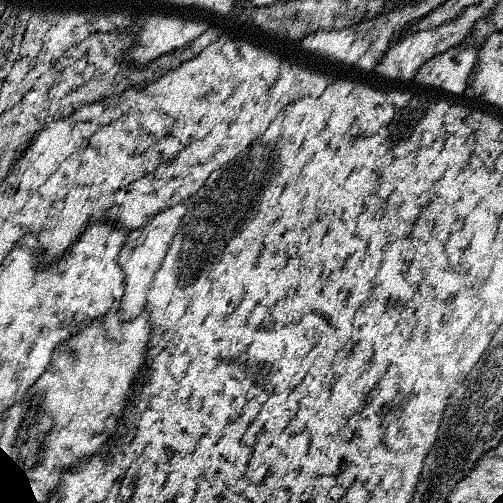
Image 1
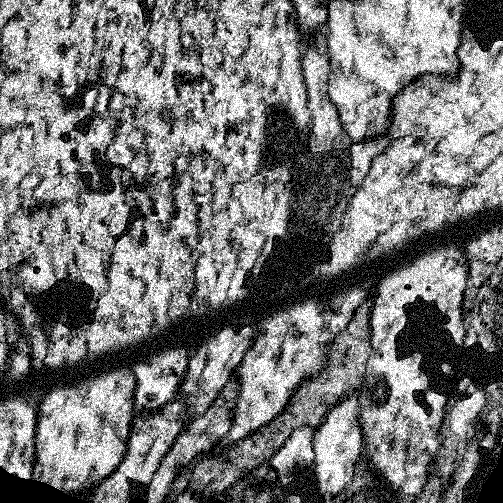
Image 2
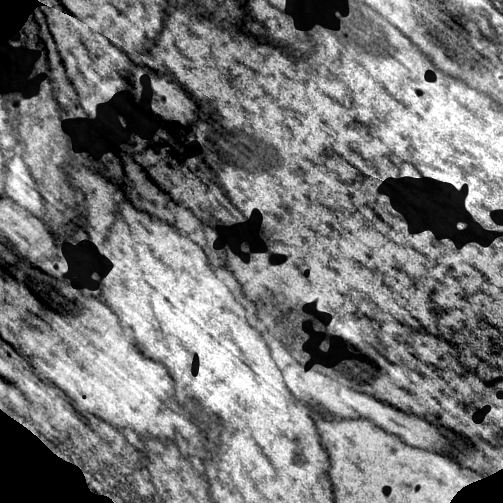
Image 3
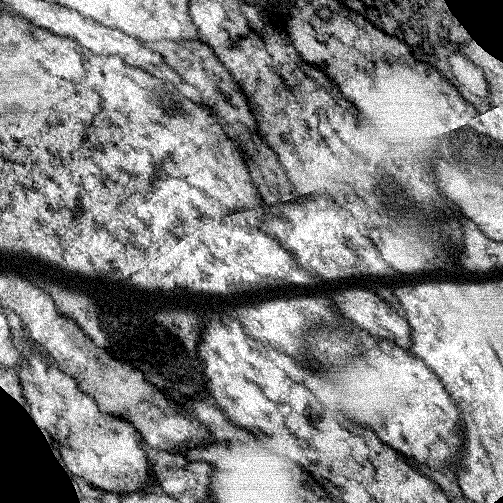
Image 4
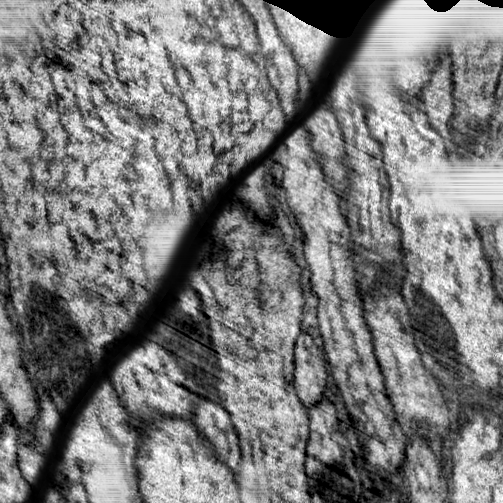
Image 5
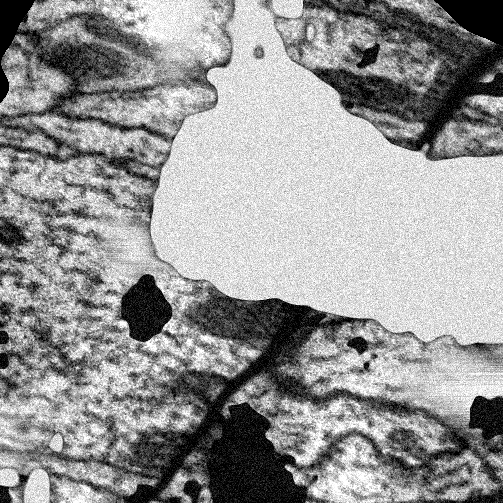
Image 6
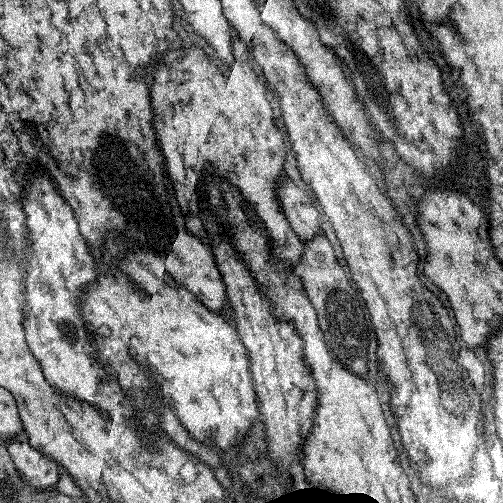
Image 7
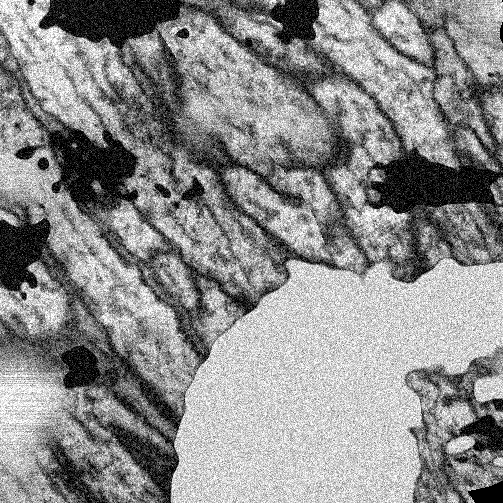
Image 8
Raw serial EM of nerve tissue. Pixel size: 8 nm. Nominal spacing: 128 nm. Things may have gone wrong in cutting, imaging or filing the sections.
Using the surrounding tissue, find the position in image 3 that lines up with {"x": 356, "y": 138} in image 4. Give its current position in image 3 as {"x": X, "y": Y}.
{"x": 163, "y": 342}

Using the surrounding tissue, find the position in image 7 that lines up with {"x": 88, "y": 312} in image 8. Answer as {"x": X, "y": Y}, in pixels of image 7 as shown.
{"x": 366, "y": 174}

